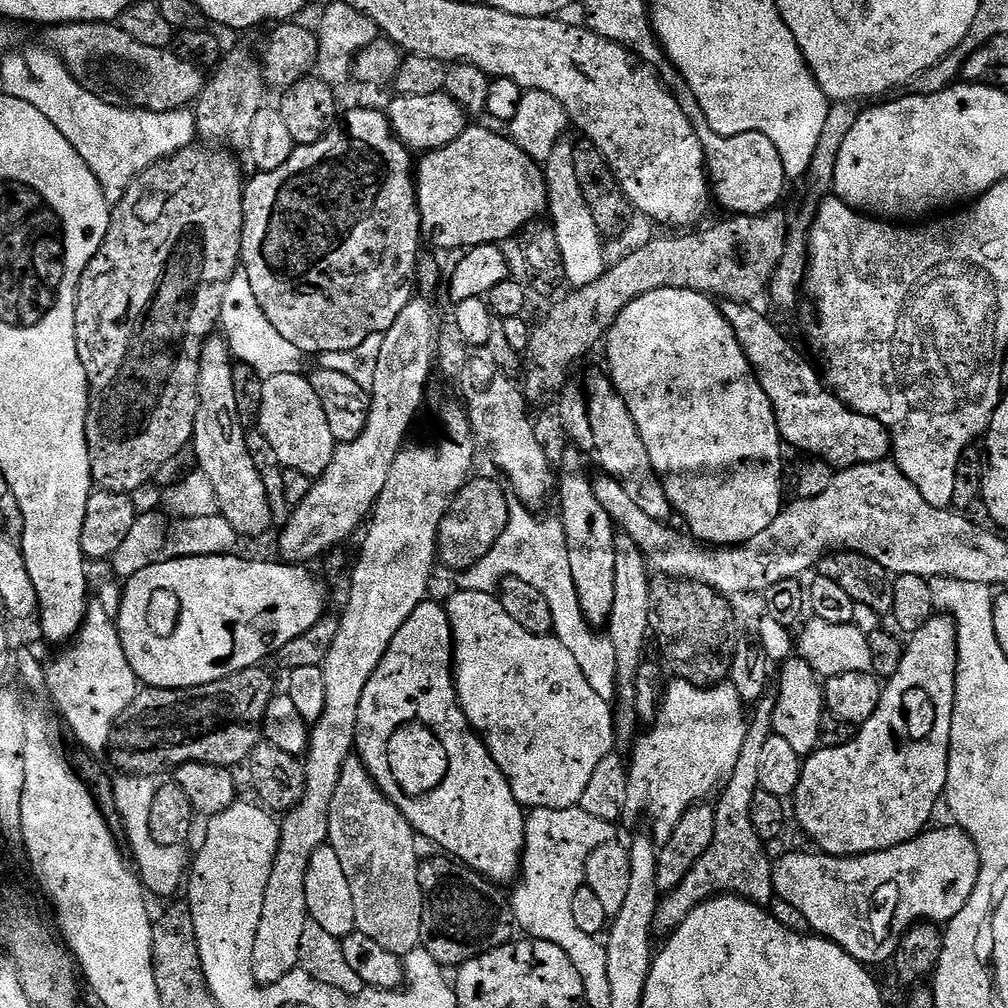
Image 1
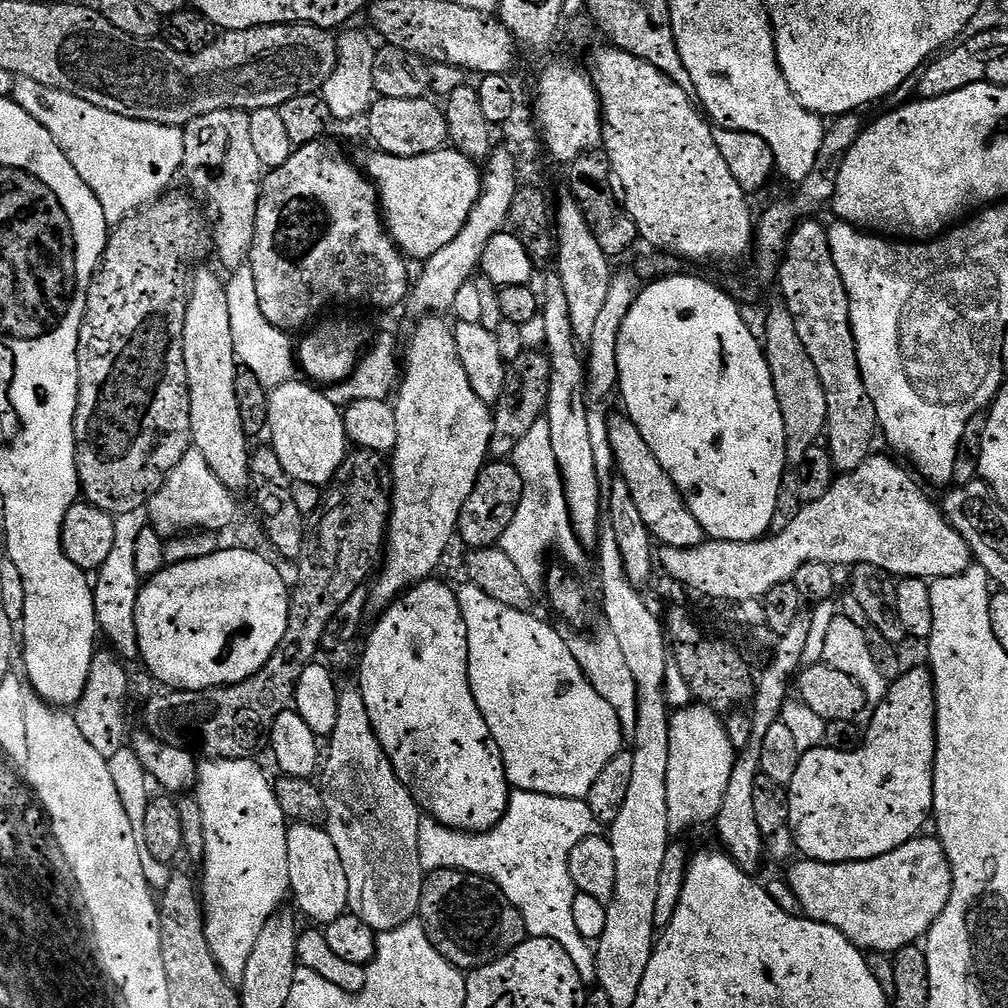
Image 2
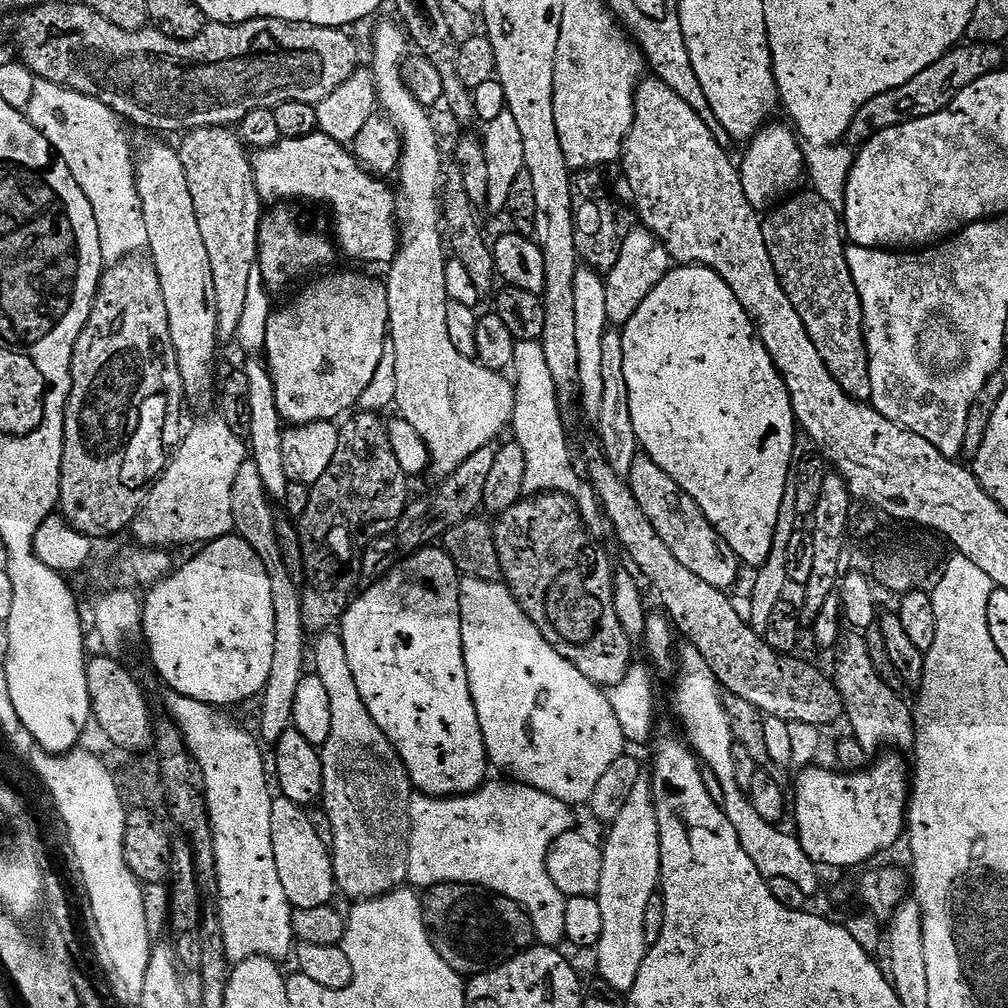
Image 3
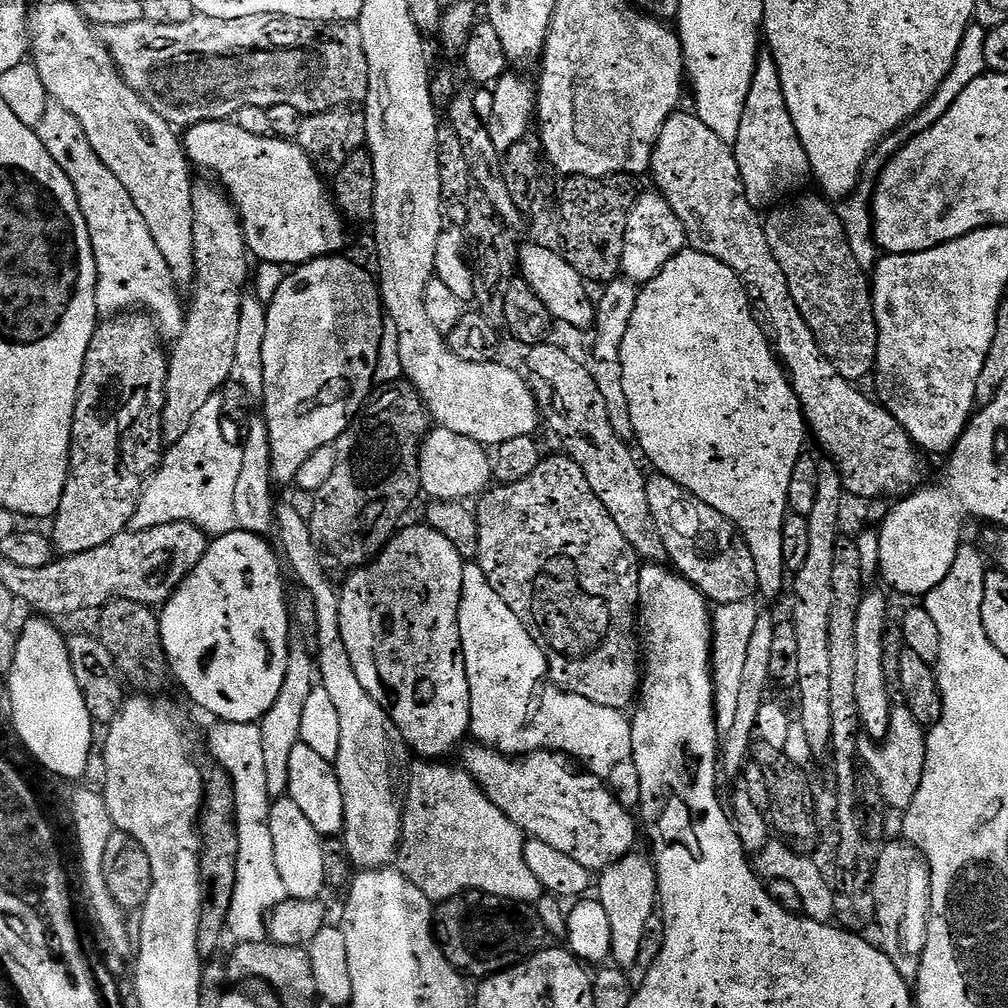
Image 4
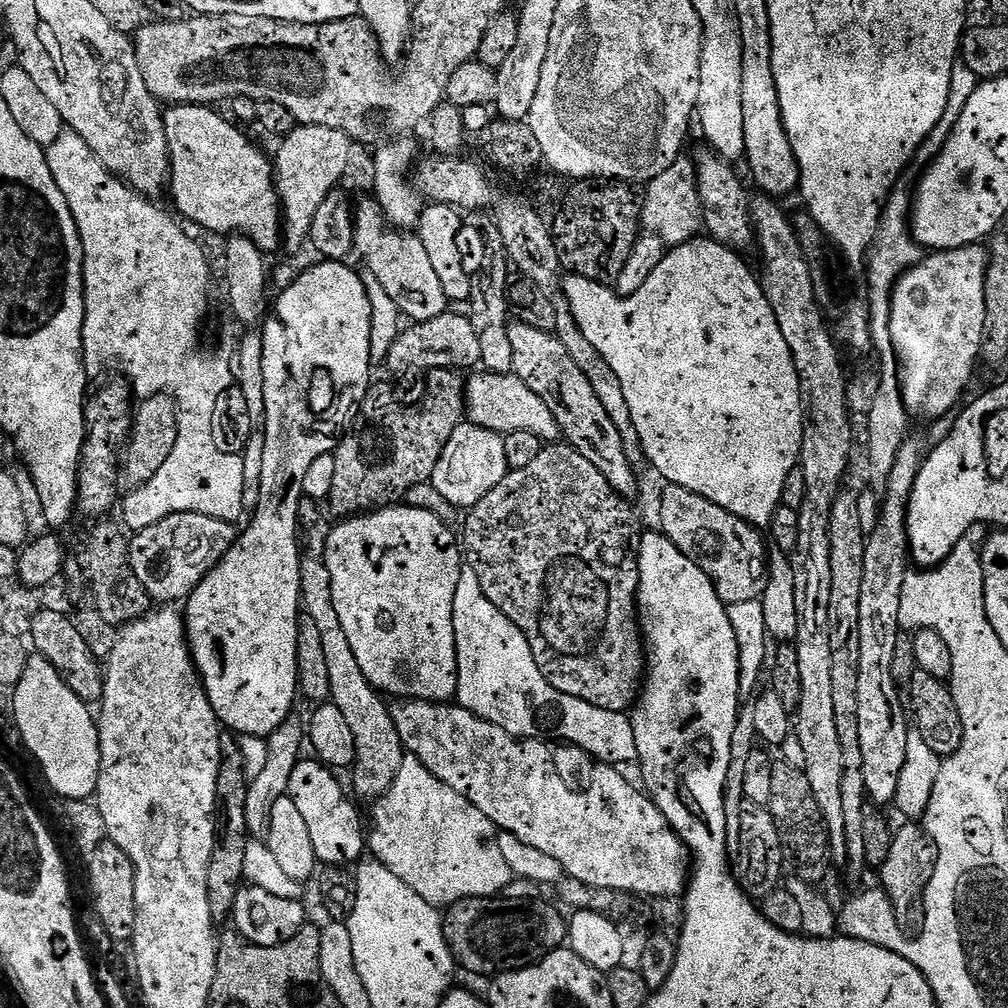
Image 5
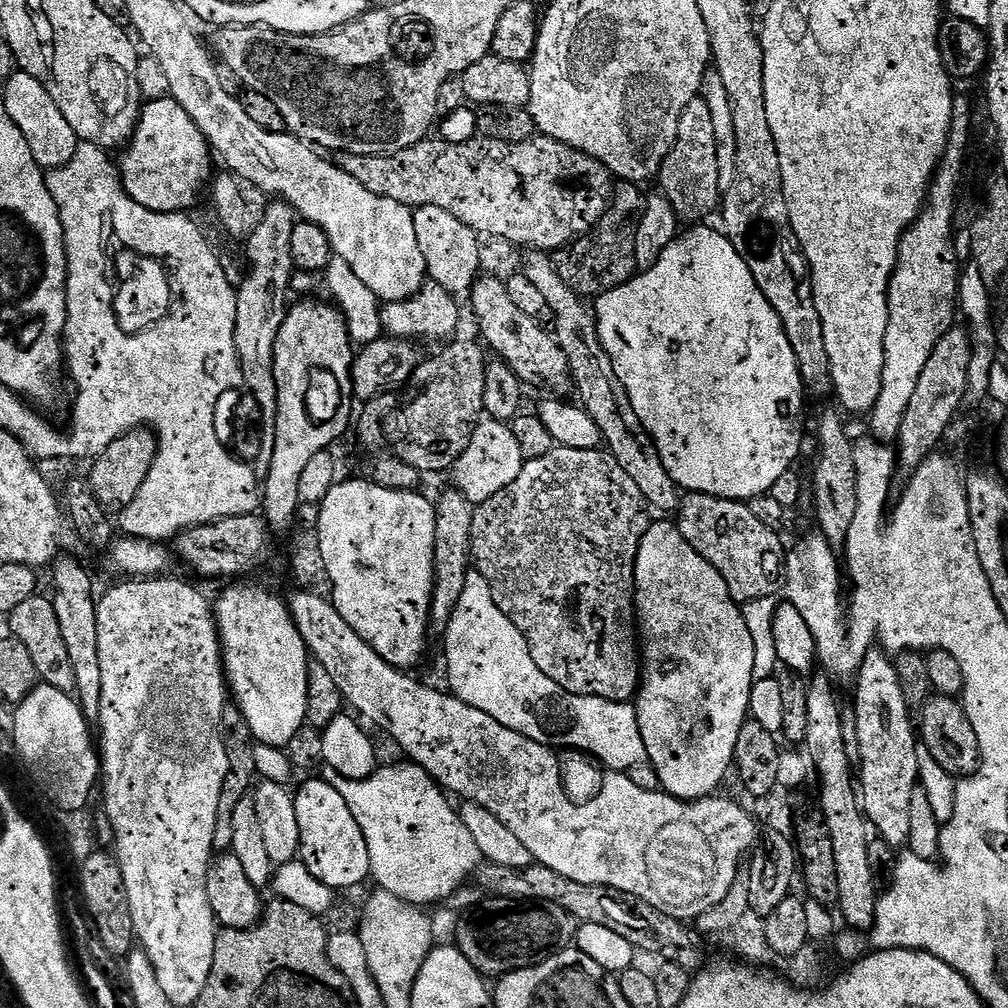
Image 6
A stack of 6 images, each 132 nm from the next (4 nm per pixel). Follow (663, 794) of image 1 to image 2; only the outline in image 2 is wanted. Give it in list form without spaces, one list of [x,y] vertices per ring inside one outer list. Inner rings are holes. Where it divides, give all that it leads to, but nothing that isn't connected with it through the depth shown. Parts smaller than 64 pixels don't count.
[[[693,704],[669,717],[670,755],[666,774],[667,822],[669,835],[676,836],[689,826],[715,821],[722,808],[733,773],[736,749],[726,734],[724,720],[712,708]]]

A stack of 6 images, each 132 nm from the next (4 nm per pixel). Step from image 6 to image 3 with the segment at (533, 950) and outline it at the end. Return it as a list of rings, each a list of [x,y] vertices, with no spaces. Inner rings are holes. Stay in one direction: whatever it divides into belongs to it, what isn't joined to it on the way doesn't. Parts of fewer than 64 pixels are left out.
[[[436,884],[423,893],[424,927],[438,954],[460,976],[489,972],[537,943],[530,918],[510,898],[476,884]]]

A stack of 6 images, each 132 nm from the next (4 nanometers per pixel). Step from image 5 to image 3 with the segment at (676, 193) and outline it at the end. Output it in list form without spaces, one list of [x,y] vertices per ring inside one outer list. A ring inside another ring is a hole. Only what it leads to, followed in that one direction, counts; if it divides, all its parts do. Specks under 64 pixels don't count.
[[[643,226],[633,227],[632,233],[622,242],[622,254],[614,265],[614,270],[606,274],[606,314],[612,326],[627,326],[630,318],[646,302],[646,298],[662,282],[664,275],[673,267],[672,255],[656,235]]]

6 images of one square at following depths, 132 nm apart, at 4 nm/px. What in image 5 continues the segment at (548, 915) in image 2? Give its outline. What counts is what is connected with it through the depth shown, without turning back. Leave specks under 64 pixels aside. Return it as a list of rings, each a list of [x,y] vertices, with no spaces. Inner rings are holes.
[[[405,755],[404,764],[398,770],[387,792],[379,797],[378,802],[373,804],[376,805],[372,808],[372,828],[370,824],[370,831],[366,836],[367,843],[370,845],[371,855],[385,864],[391,873],[396,874],[398,878],[406,882],[406,885],[420,894],[426,902],[435,906],[451,906],[459,902],[459,900],[474,898],[475,896],[496,898],[503,893],[504,887],[514,879],[510,866],[506,866],[506,858],[502,858],[502,850],[498,850],[498,842],[496,841],[498,829],[496,825],[490,822],[490,818],[486,818],[486,814],[482,814],[482,810],[478,810],[478,806],[474,806],[469,800],[462,798],[462,794],[450,790],[450,786],[446,786],[446,782],[434,778],[434,774],[430,774],[430,770],[426,770],[426,766],[422,766],[422,762],[418,762],[418,758]]]

